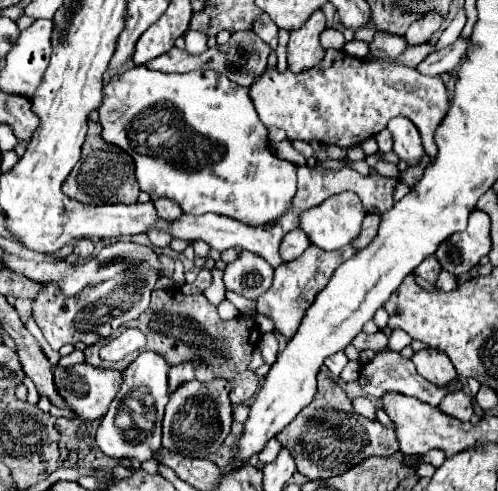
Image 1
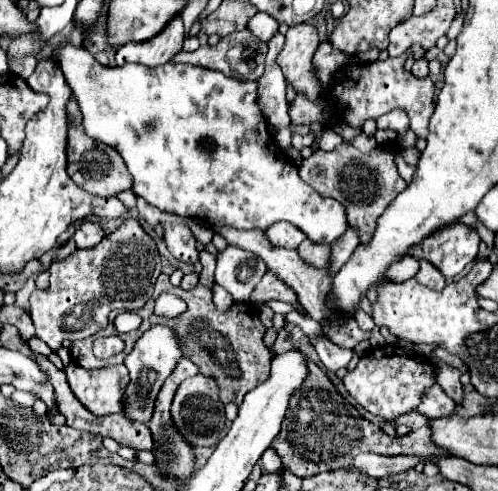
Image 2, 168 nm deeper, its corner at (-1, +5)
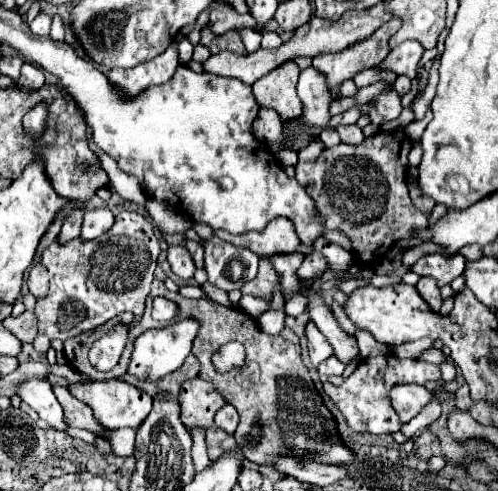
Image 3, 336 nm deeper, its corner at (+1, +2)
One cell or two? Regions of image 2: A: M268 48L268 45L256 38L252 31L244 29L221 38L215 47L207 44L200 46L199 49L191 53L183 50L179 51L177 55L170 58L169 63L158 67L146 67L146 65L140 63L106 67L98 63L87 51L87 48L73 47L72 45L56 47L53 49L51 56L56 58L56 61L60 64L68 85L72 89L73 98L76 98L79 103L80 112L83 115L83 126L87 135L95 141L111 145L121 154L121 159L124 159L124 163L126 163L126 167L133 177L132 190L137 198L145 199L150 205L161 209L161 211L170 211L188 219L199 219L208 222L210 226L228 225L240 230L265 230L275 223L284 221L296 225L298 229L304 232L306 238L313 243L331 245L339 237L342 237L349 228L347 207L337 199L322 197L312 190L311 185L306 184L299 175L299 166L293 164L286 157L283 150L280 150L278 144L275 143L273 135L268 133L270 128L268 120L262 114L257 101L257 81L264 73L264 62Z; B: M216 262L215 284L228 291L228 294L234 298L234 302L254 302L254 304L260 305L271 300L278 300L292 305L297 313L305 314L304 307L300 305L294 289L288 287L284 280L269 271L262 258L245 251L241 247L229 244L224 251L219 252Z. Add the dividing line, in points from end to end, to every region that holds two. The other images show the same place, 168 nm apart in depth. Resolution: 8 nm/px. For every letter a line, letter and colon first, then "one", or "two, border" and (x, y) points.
A: two, border (169, 63), (180, 62), (206, 66), (220, 70), (234, 78), (256, 81)
B: two, border (268, 269), (251, 291), (251, 301)

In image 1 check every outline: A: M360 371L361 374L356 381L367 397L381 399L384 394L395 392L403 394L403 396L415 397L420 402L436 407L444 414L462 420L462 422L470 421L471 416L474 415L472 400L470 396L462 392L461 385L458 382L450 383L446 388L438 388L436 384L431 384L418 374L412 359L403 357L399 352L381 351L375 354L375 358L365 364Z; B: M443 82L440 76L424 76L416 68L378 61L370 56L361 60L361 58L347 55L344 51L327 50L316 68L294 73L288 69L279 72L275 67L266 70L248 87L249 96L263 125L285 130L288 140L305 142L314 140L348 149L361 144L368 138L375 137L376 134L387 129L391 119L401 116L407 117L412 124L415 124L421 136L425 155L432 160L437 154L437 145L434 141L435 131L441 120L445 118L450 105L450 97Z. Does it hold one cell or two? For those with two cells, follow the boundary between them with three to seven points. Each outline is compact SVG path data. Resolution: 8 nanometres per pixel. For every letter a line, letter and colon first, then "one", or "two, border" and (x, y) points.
A: two, border (460, 390), (458, 389), (446, 394), (436, 407)
B: one

